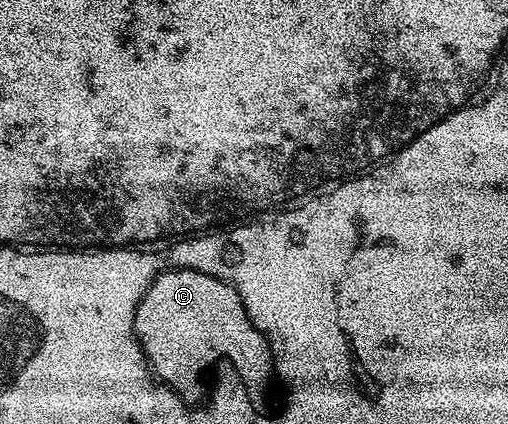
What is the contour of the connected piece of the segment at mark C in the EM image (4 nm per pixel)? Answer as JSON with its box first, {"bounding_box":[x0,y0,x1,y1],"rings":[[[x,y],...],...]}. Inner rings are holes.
{"bounding_box":[134,269,274,403],"rings":[[[167,269],[160,273],[138,303],[134,327],[152,372],[189,403],[199,402],[204,393],[205,378],[196,377],[196,369],[197,373],[203,371],[210,358],[221,359],[227,353],[236,364],[235,376],[244,380],[243,388],[252,394],[253,402],[266,400],[272,381],[274,385],[268,340],[250,323],[236,288],[222,279],[214,279],[214,275],[202,275],[202,271],[193,269]],[[196,345],[208,345],[208,354],[196,357]]]}

